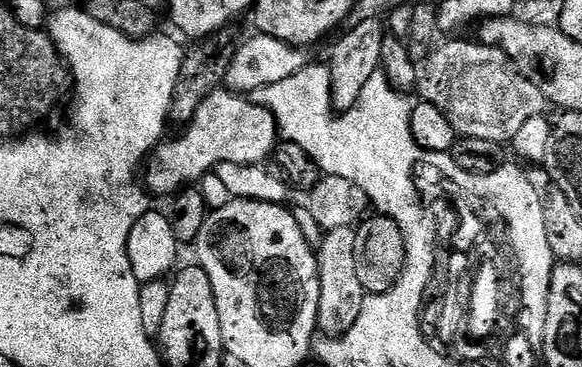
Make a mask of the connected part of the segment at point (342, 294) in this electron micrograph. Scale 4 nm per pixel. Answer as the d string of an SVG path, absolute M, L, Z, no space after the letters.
M345 226L328 230L317 247L321 303L318 311L318 330L329 339L338 339L352 329L361 315L367 294L358 278L356 265L356 228Z

